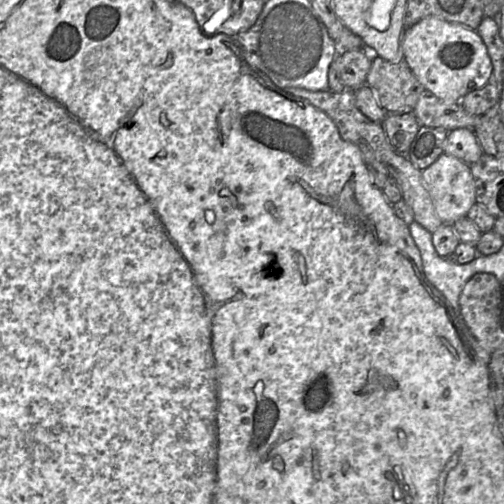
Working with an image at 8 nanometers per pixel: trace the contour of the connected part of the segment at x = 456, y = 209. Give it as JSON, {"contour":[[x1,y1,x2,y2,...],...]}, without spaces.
{"contour":[[442,153,435,162,421,172,421,176,435,212,443,223,452,224,466,217,470,208,476,203,475,183,470,165,454,156]]}

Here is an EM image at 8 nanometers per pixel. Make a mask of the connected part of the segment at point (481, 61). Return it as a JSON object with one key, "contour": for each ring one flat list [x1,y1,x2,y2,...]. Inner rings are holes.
{"contour":[[435,16,425,17,404,30,401,50,404,61,426,92,446,103,458,103,469,92,485,86,492,75,487,48,476,30]]}

